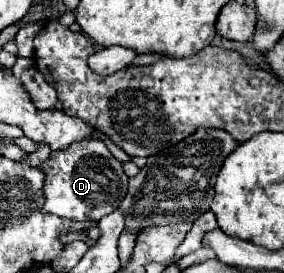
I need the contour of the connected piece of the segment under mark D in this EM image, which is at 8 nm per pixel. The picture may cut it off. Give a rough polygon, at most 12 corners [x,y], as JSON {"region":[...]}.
{"region":[[98,138],[52,152],[42,212],[114,212],[128,176]]}

